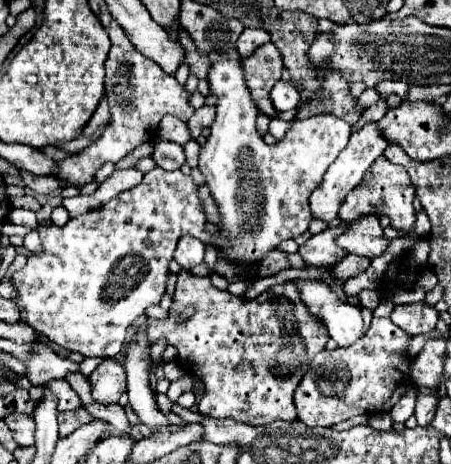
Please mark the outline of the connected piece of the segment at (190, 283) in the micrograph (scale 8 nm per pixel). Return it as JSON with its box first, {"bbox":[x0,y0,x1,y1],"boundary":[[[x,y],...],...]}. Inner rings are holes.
{"bbox":[147,270,329,426],"boundary":[[[181,270],[177,276],[177,290],[173,296],[173,306],[167,320],[149,320],[147,334],[151,342],[157,338],[167,338],[171,346],[179,350],[179,364],[193,376],[197,376],[205,384],[203,400],[197,404],[199,412],[211,418],[233,418],[237,422],[265,426],[275,420],[295,422],[297,412],[293,406],[293,392],[301,382],[309,362],[315,358],[317,352],[325,350],[329,340],[327,330],[311,318],[311,314],[301,306],[297,288],[287,284],[277,284],[257,296],[255,300],[243,300],[241,296],[231,296],[227,290],[217,290],[209,276],[197,278],[187,270]],[[185,306],[195,306],[195,316],[187,322],[179,324],[179,314]]]}

